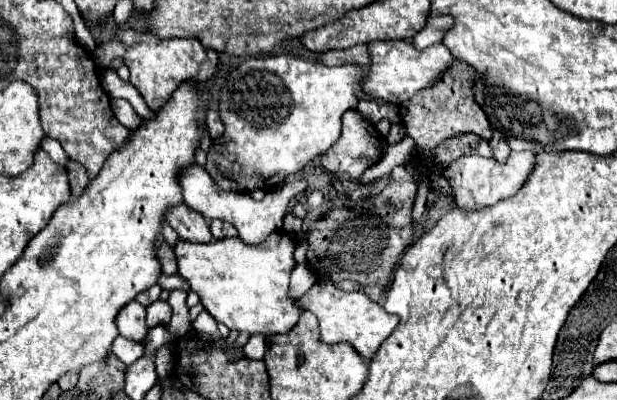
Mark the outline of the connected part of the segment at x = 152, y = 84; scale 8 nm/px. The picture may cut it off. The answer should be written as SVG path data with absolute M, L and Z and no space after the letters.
M119 25L119 35L113 41L100 44L93 52L93 59L98 67L106 68L106 63L110 63L114 58L125 61L125 65L131 71L131 83L139 89L149 109L153 111L161 109L183 81L191 77L197 81L209 79L215 73L215 65L219 61L219 55L215 51L205 49L195 37L173 37L161 39L157 45L145 45L145 33L135 31L131 35L131 27L125 25Z

